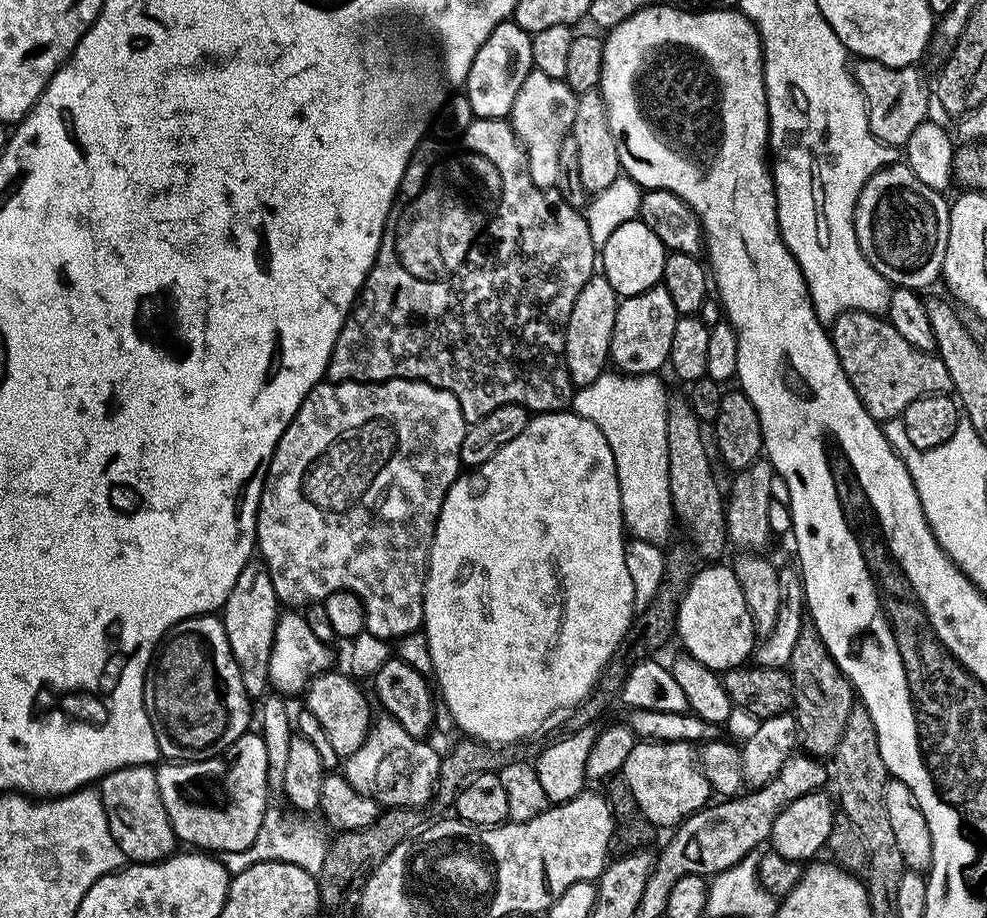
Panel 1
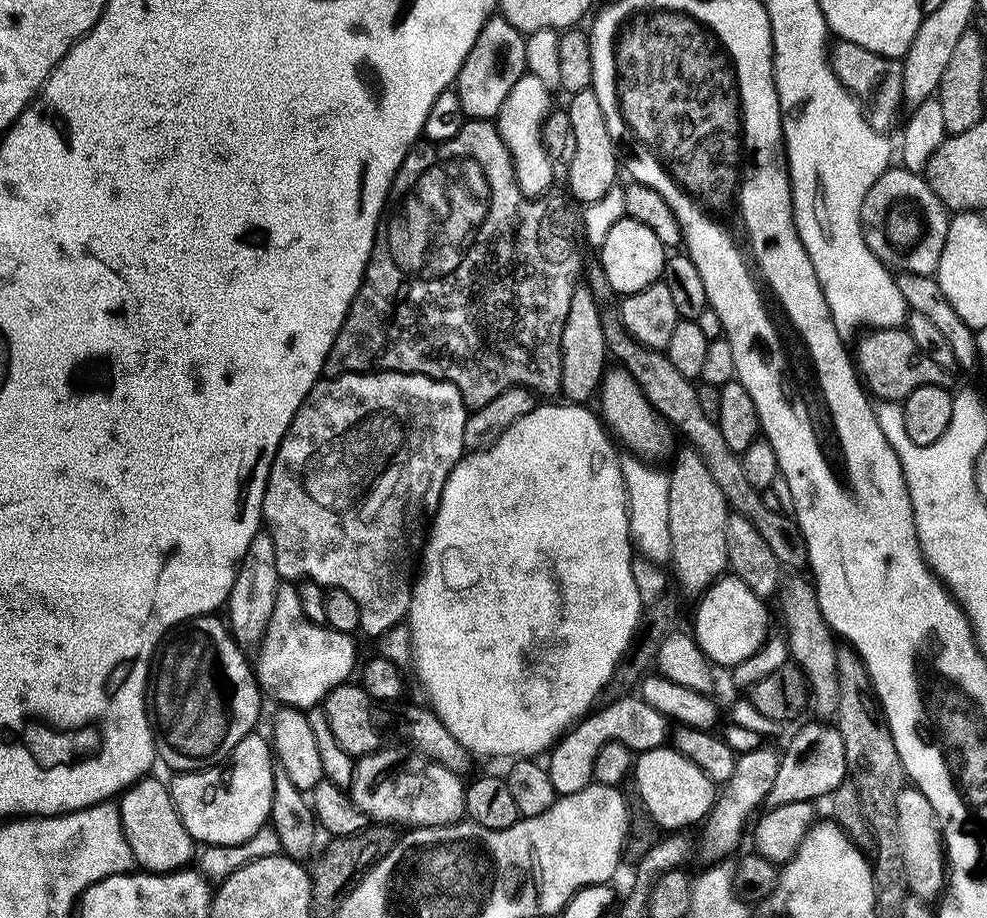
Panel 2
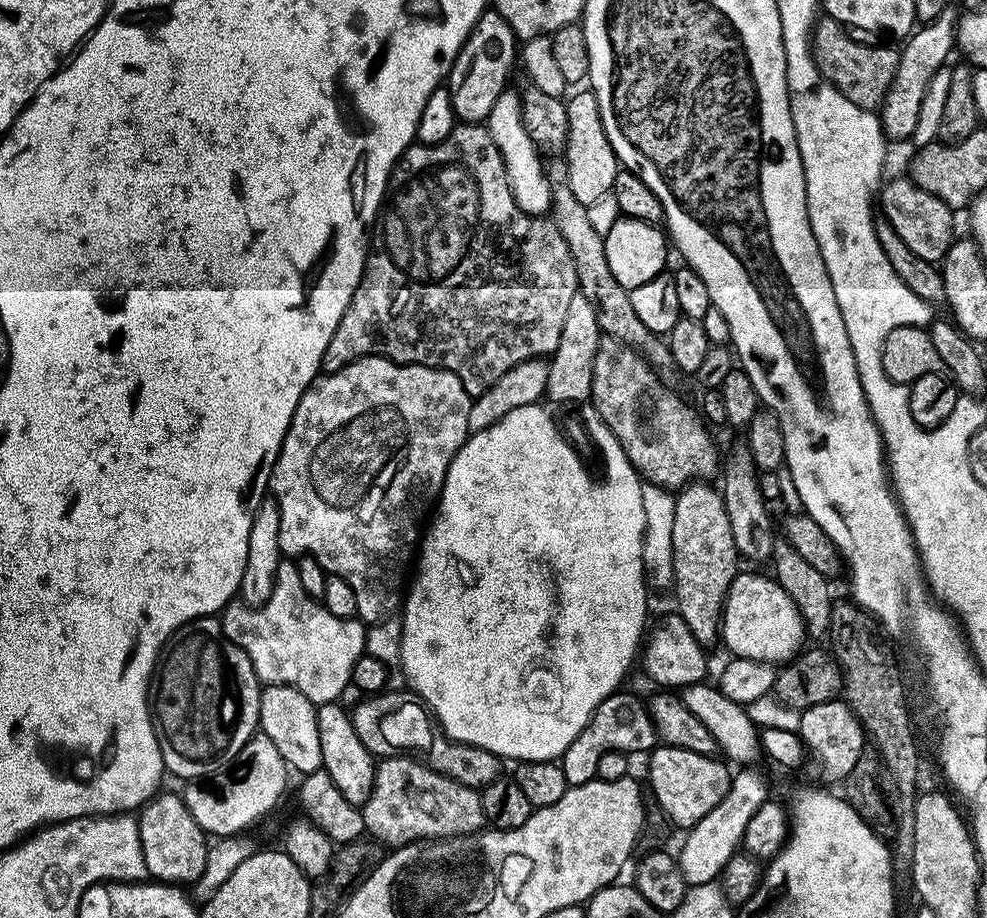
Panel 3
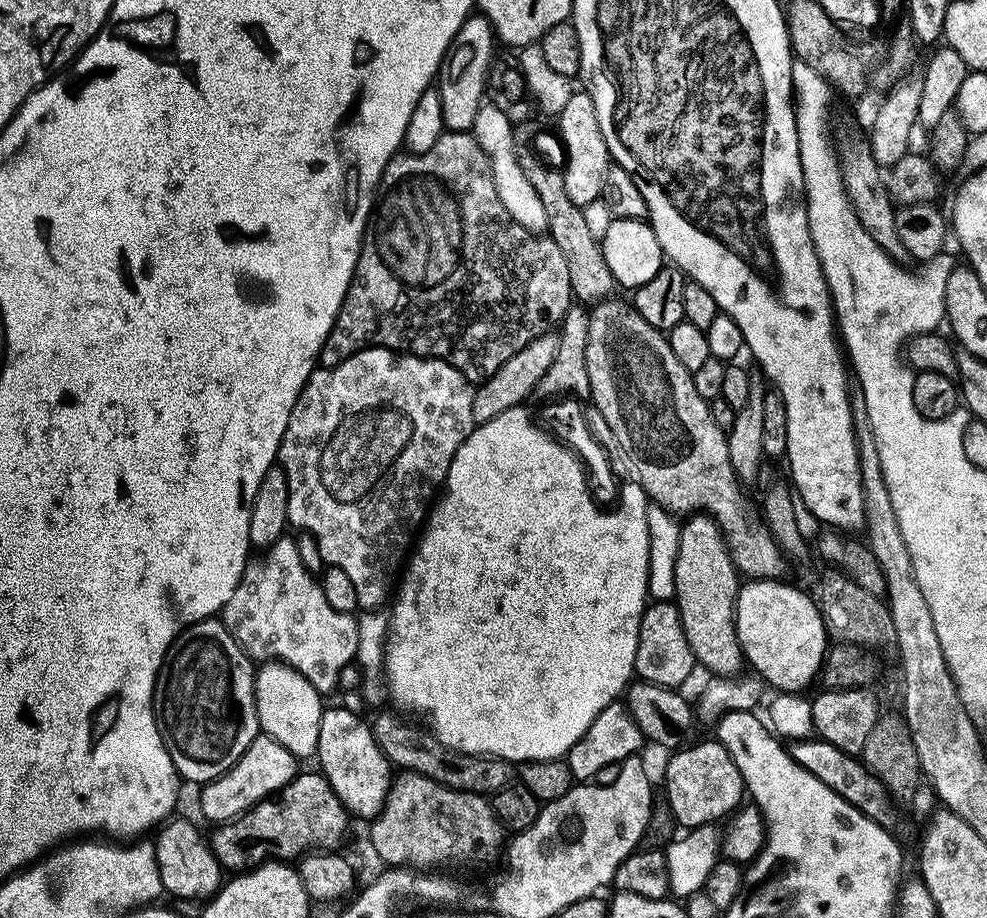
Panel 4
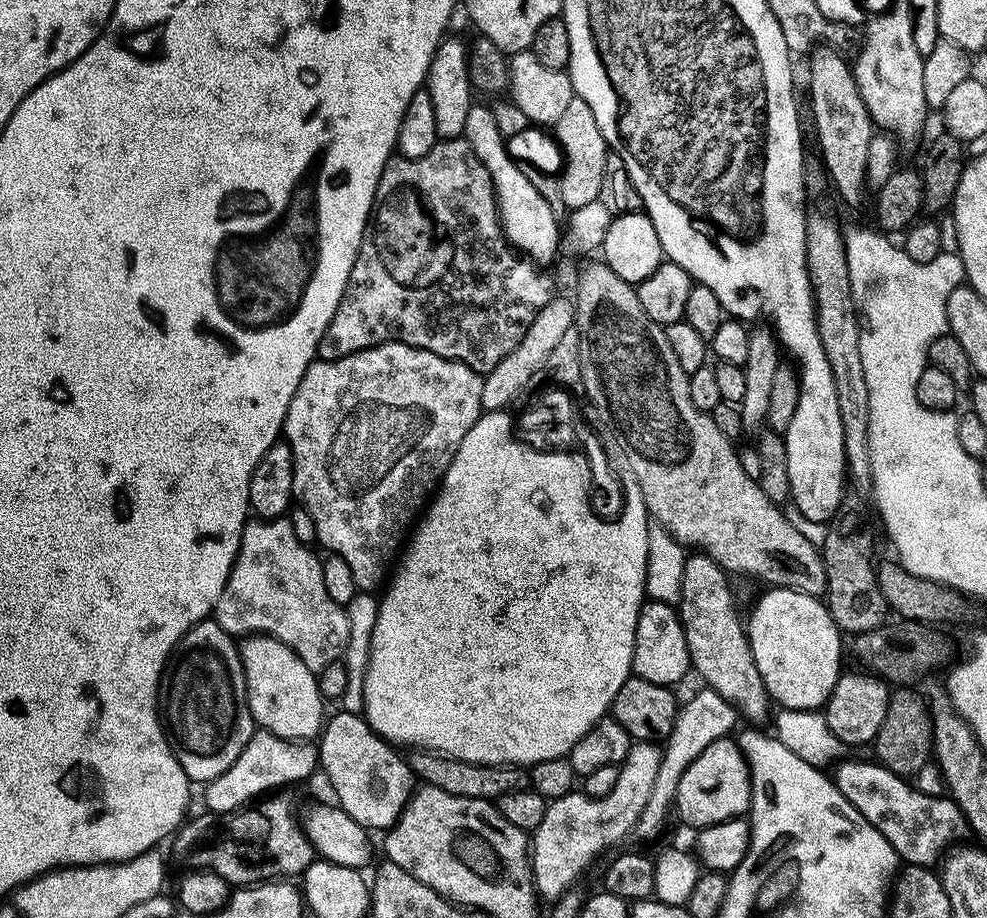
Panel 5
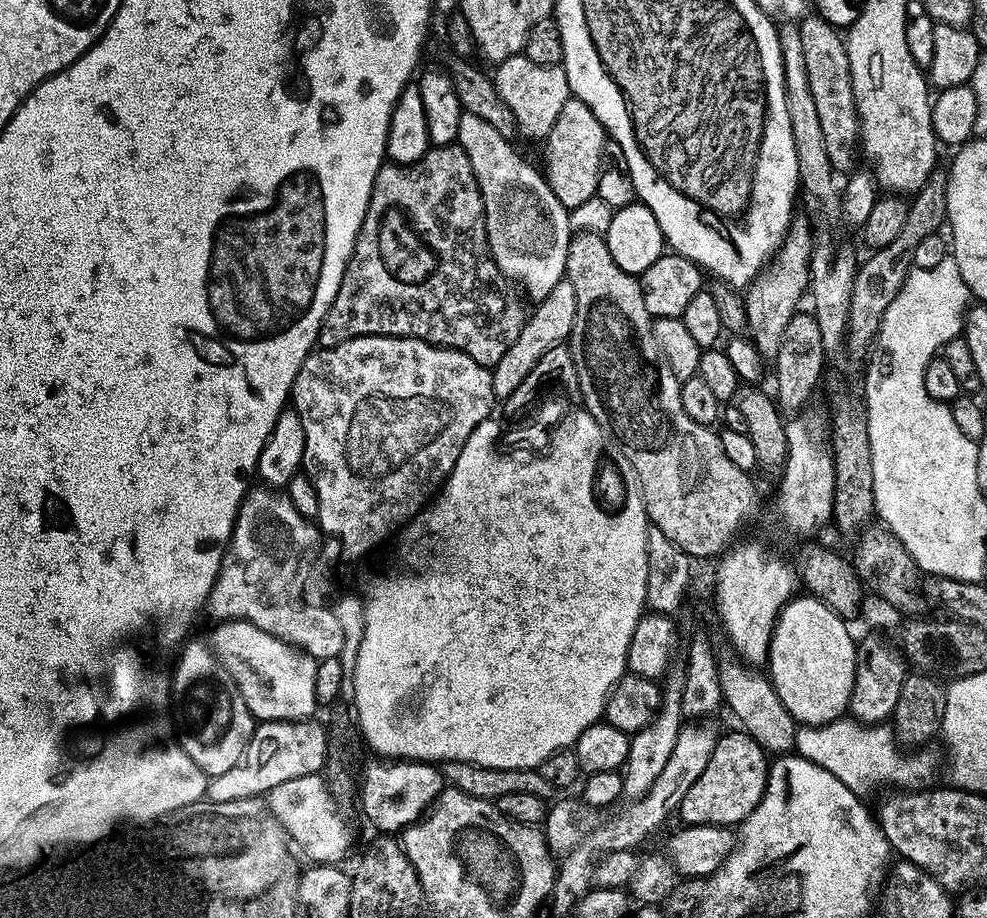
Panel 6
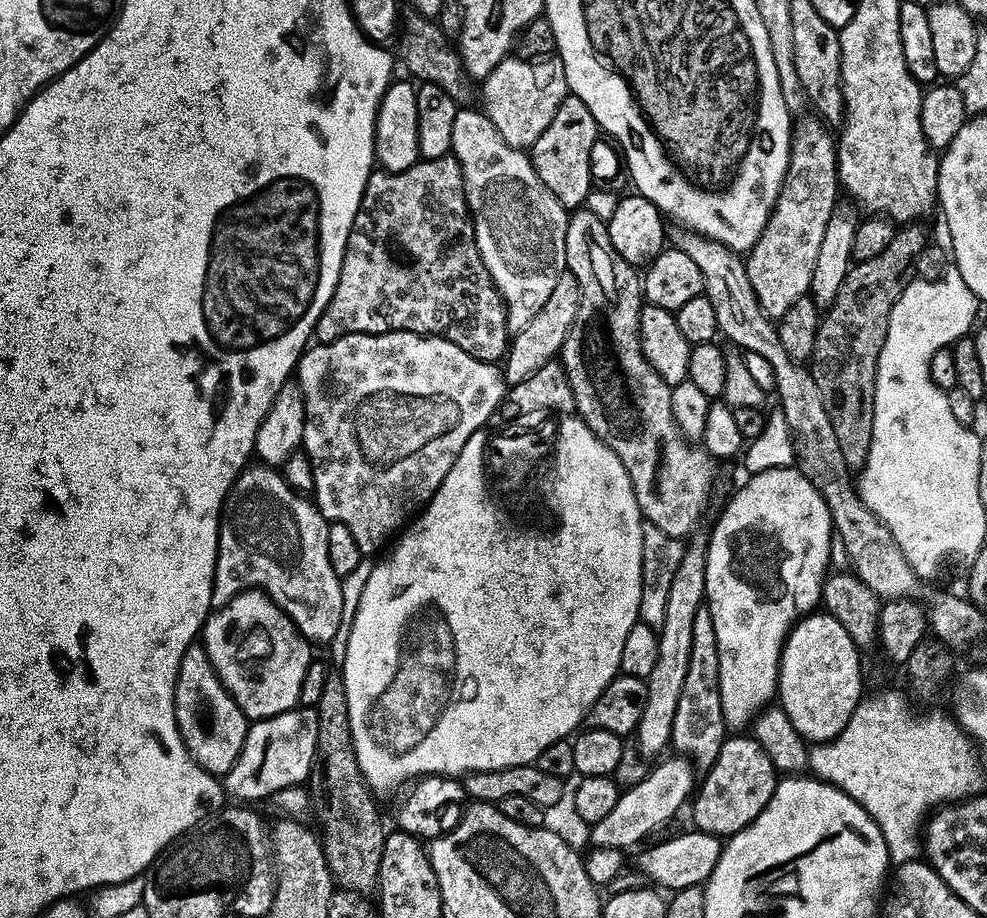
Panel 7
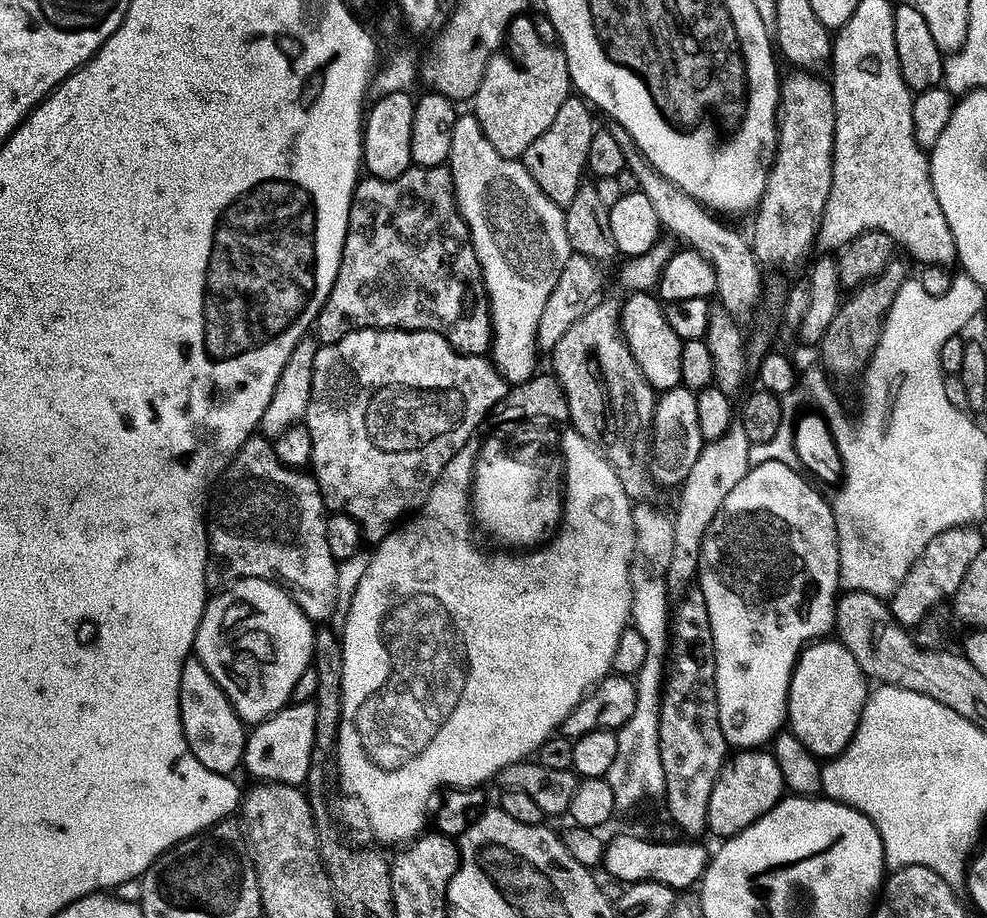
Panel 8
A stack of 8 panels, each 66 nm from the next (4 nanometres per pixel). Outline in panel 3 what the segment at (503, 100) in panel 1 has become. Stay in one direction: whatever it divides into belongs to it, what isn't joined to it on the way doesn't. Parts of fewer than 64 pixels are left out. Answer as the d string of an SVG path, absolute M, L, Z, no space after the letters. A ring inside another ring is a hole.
M489 10L477 22L471 38L465 42L460 57L452 66L450 91L457 121L478 125L487 122L498 98L509 91L508 79L515 68L518 68L518 37L500 12Z

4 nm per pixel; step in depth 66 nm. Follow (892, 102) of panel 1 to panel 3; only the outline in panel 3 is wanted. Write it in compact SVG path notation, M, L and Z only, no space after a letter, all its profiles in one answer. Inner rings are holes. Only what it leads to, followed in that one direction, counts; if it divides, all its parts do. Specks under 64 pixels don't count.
M821 19L814 36L816 64L825 80L843 96L850 98L854 106L864 112L875 113L883 105L892 83L896 81L900 69L900 52L892 48L875 48L872 44L859 44L847 35L851 36L836 20Z

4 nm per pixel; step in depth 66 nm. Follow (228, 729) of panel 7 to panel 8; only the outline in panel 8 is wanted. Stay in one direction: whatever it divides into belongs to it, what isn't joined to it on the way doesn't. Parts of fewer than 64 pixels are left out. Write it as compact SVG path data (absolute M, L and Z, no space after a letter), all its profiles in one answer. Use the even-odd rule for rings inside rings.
M189 658L182 670L180 713L188 745L190 750L194 750L198 762L202 762L202 766L214 774L231 777L232 771L239 769L244 762L246 725L218 682L210 678L206 666L202 666L202 662L195 658Z

